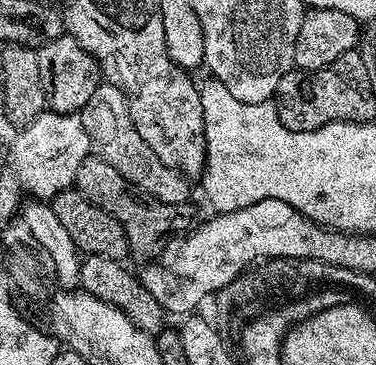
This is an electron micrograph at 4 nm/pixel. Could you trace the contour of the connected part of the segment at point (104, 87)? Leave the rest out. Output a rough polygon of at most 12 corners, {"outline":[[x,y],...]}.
{"outline":[[100,82],[81,112],[91,150],[144,195],[183,205],[123,90]]}

